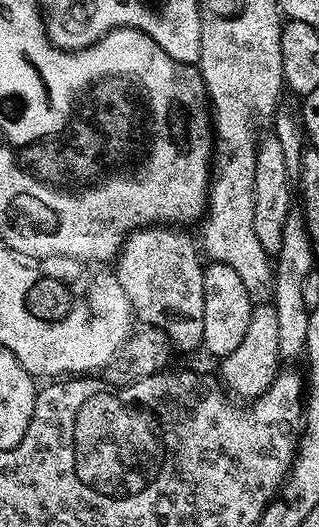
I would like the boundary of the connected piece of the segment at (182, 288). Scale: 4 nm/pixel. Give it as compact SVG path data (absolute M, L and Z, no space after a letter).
M170 225L139 227L122 242L122 250L116 256L112 273L117 277L120 289L124 289L124 297L128 297L139 324L155 327L164 333L171 348L194 351L202 347L204 337L204 259L195 240L193 243L182 231L185 230Z

